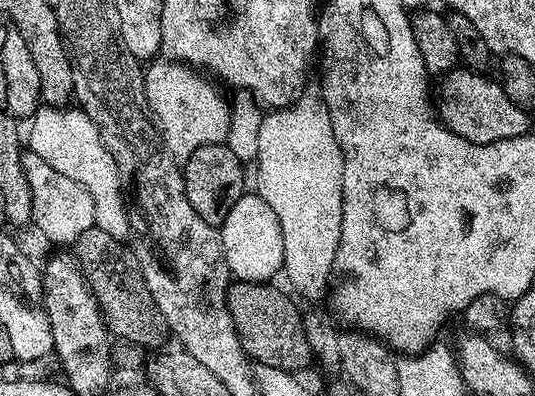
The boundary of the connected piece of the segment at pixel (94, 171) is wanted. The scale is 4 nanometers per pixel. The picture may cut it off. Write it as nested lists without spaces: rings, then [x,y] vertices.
[[[41,105],[32,116],[30,126],[32,132],[29,135],[27,132],[26,143],[32,146],[29,147],[31,154],[42,157],[46,165],[54,165],[54,169],[65,177],[77,179],[88,190],[90,197],[94,197],[95,227],[110,233],[110,237],[127,240],[130,235],[129,213],[122,190],[122,167],[108,152],[109,144],[102,138],[98,125],[94,125],[91,117],[75,106]]]

